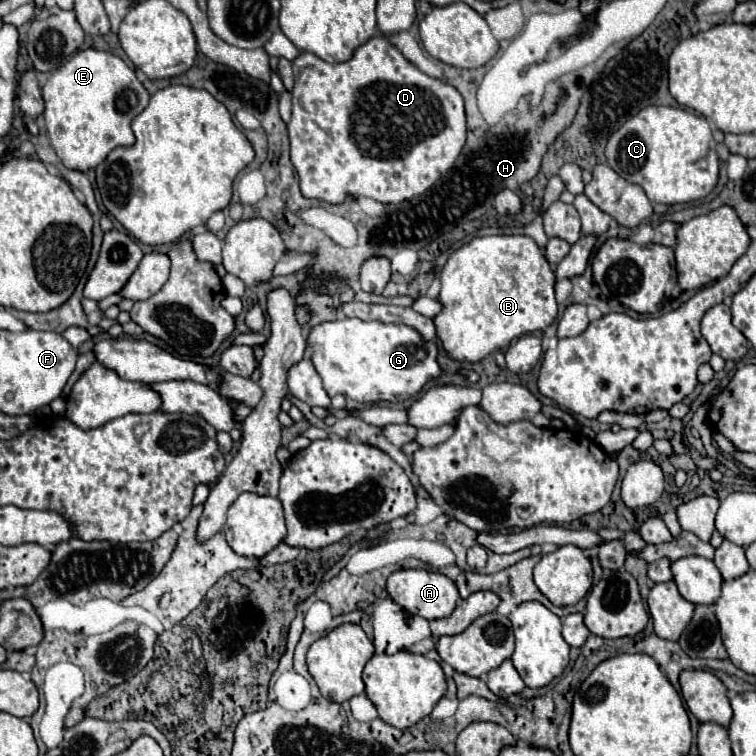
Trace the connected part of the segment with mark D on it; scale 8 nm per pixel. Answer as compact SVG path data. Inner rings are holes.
M372 37L360 47L354 49L352 59L342 61L342 63L328 63L314 53L302 51L298 57L292 59L292 69L294 69L294 89L292 89L292 119L288 123L290 131L290 155L292 163L300 175L300 189L304 197L310 199L320 199L326 203L342 203L350 195L364 195L380 203L400 203L404 199L412 199L426 189L430 189L458 159L466 141L466 115L462 95L458 93L456 87L442 79L428 77L426 73L418 71L412 63L408 63L392 43L388 43L384 37Z

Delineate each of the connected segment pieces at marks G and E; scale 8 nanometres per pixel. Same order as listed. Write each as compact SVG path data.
M340 319L316 325L308 333L308 341L316 343L316 351L312 355L312 363L318 375L324 381L324 389L330 397L342 393L358 403L374 403L374 401L406 401L416 395L430 379L442 375L442 367L438 363L438 345L436 341L424 341L414 327L404 323L380 323L380 321L362 321L362 319Z
M94 47L76 51L64 65L52 71L48 83L42 87L42 95L50 143L62 163L76 171L94 169L114 147L132 145L132 117L136 117L150 99L134 71L120 57Z

